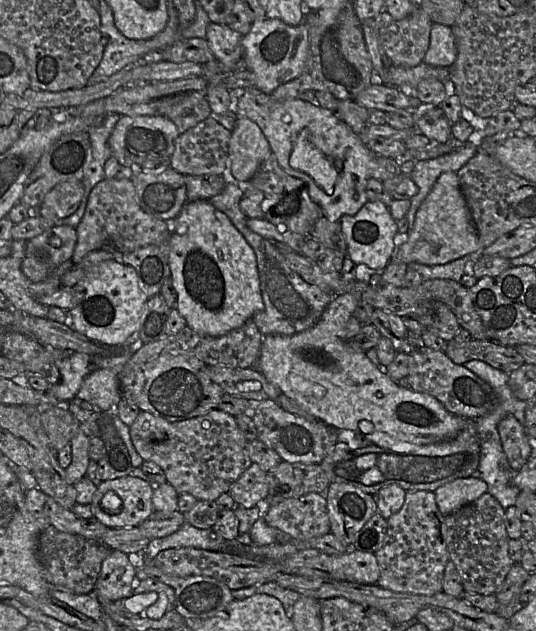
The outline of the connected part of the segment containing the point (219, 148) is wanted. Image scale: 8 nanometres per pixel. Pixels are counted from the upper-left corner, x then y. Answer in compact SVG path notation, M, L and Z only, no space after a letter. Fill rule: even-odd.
M211 115L179 135L170 157L170 167L182 175L226 175L230 137L231 132L218 122L215 115Z

